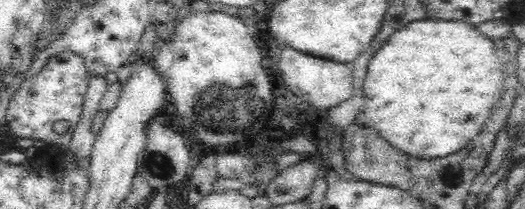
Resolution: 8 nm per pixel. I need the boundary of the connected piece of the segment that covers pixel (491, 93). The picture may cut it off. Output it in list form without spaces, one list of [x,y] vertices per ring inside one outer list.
[[[427,18],[410,22],[389,38],[389,42],[373,56],[369,64],[365,78],[362,121],[407,157],[431,160],[459,152],[481,132],[487,118],[491,116],[495,102],[503,93],[504,74],[499,68],[501,64],[495,51],[493,40],[465,21],[436,21]]]

